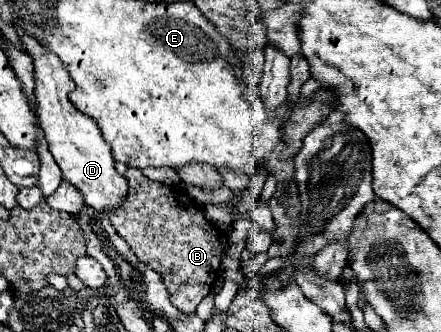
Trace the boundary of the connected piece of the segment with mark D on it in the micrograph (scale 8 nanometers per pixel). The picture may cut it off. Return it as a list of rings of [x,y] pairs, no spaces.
[[[17,28],[17,36],[21,40],[21,46],[27,50],[27,54],[33,60],[33,74],[35,74],[33,80],[35,80],[35,102],[37,102],[39,126],[49,144],[49,152],[53,154],[55,162],[59,164],[63,172],[63,178],[67,178],[71,184],[75,184],[83,192],[85,204],[97,210],[113,208],[125,198],[129,186],[127,186],[127,180],[113,166],[115,160],[109,152],[109,144],[105,144],[95,120],[89,120],[89,116],[77,112],[77,108],[71,104],[69,92],[73,88],[73,80],[69,78],[61,60],[57,60],[57,56],[53,56],[49,50],[41,48],[37,40],[21,32],[19,28]]]

